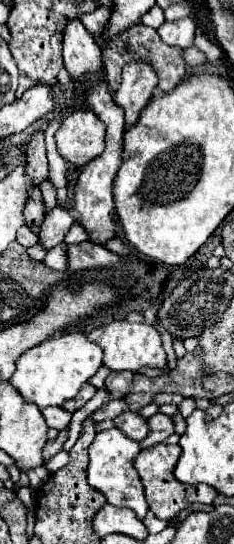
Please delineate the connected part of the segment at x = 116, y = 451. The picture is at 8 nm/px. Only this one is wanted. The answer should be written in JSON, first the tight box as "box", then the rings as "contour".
{"box":[88,427,148,519],"contour":[[[112,427],[108,431],[100,431],[96,435],[96,439],[92,441],[90,449],[90,465],[88,465],[88,483],[102,491],[108,499],[108,503],[116,505],[116,507],[128,507],[136,513],[138,519],[142,519],[148,511],[148,503],[144,497],[144,487],[140,481],[140,475],[136,473],[132,459],[140,453],[140,445],[128,437],[124,437],[124,433],[120,433],[120,429]]]}

